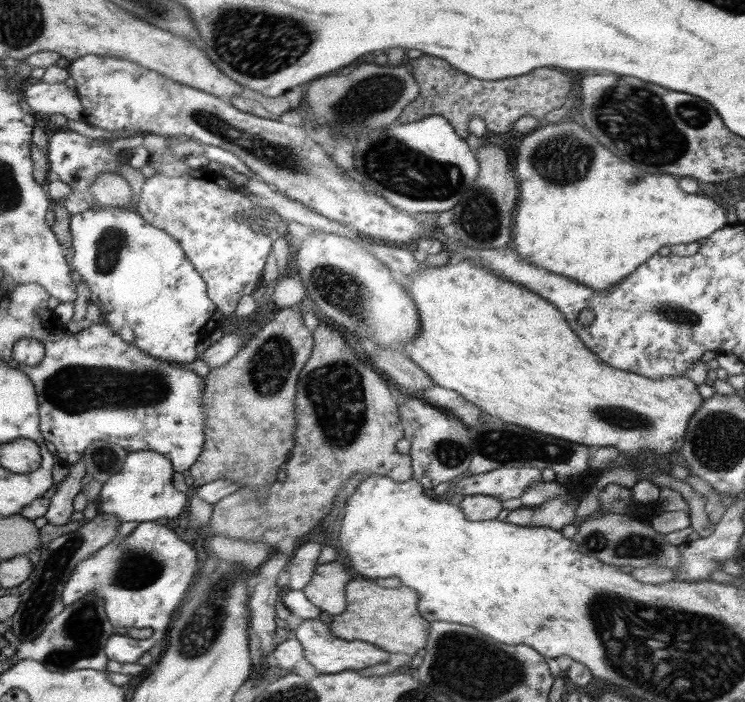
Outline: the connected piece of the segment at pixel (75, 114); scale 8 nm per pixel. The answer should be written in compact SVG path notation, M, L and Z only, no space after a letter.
M40 81L32 84L23 93L23 98L26 104L30 106L31 112L42 112L49 115L63 114L67 119L76 121L83 119L83 106L81 105L77 91L69 88L65 82L50 85L44 81Z

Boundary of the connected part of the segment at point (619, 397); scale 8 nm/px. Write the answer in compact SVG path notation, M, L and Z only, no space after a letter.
M454 258L442 267L426 267L419 269L409 276L409 283L404 286L414 301L418 321L421 329L414 340L402 346L404 352L432 379L435 385L442 386L448 390L455 390L461 394L468 402L473 402L481 408L485 414L498 416L508 424L515 424L522 428L528 428L534 432L542 432L560 440L568 440L584 446L613 446L626 456L635 456L638 460L646 460L647 456L662 456L671 453L678 440L683 440L686 434L688 421L694 413L701 407L703 398L698 392L697 384L684 376L669 376L669 378L646 378L634 374L630 371L623 371L619 368L611 367L604 362L597 354L594 354L582 342L582 339L570 328L568 321L558 312L553 304L545 298L538 296L535 292L527 289L517 282L506 280L494 274L489 268L479 266L470 259Z

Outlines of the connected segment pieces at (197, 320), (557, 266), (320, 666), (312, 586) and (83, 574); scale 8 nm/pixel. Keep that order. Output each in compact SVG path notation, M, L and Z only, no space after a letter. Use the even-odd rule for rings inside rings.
M102 207L102 210L86 210L79 214L74 214L70 220L70 230L72 236L71 251L68 253L68 263L71 270L76 270L81 278L90 288L90 302L95 304L102 313L102 323L108 325L122 340L133 344L135 347L142 349L146 354L163 361L169 361L173 364L190 363L199 358L196 348L201 343L208 341L209 335L218 328L226 318L218 311L215 304L207 295L207 284L193 267L193 264L184 255L180 244L170 234L163 232L162 229L156 228L144 221L139 214L130 212L119 207Z
M563 119L557 123L543 122L541 126L534 129L531 133L525 134L522 138L520 146L518 146L518 155L516 156L516 165L514 168L516 174L516 181L520 186L519 202L517 204L516 224L512 226L514 233L514 252L518 253L527 262L538 265L540 268L546 269L548 272L556 273L557 275L564 275L570 277L572 280L578 281L588 288L593 288L595 291L603 291L609 289L625 279L631 272L636 270L637 266L645 263L651 256L654 256L662 247L672 247L672 245L688 244L697 242L700 239L708 238L719 228L728 224L727 212L716 204L713 200L705 196L698 196L696 194L688 194L680 190L678 180L674 176L668 174L648 174L648 172L636 172L634 166L622 162L618 156L614 156L608 148L600 146L590 131L576 120Z
M320 619L299 620L294 626L294 638L302 645L304 658L323 674L337 674L343 671L359 671L377 664L386 663L392 655L384 652L383 648L375 644L366 644L366 641L344 640L334 636L330 627Z
M341 558L318 564L302 592L321 611L332 615L342 614L347 605L346 585L353 577L354 573Z
M148 521L145 524L138 525L127 537L121 539L116 537L110 544L106 544L99 551L86 557L84 560L75 564L74 570L71 572L70 578L64 585L62 591L62 602L65 605L72 604L89 594L91 590L106 602L106 614L109 621L114 626L114 634L108 638L105 654L108 661L114 660L120 663L134 664L138 659L153 646L157 646L156 642L162 640L162 636L168 632L168 624L172 622L174 610L178 608L178 604L184 598L186 588L190 586L196 568L198 568L197 554L192 547L188 546L182 538L178 537L174 531L156 521ZM118 628L152 628L153 634L146 639L132 638L124 632L116 631Z

